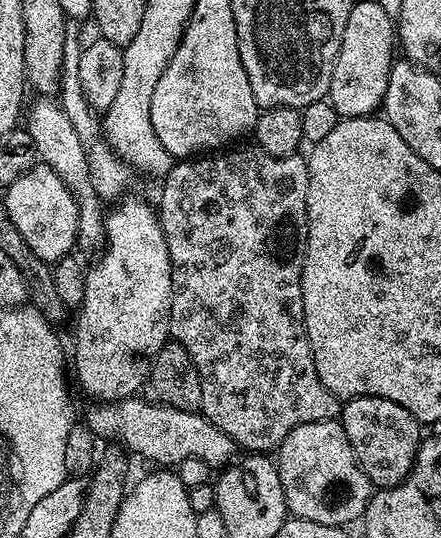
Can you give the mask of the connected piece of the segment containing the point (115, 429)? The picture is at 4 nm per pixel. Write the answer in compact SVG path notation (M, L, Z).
M144 397L117 399L115 403L97 402L88 411L86 426L101 440L117 439L121 448L127 449L132 455L143 456L152 465L178 465L186 461L186 457L199 457L214 469L223 469L233 462L232 454L237 454L238 451L236 442L226 433L222 433L222 429L218 429L218 425L211 423L200 411L183 411L153 405Z

